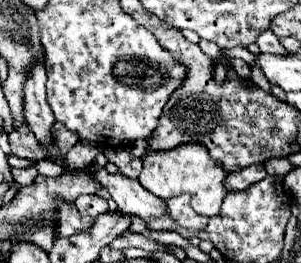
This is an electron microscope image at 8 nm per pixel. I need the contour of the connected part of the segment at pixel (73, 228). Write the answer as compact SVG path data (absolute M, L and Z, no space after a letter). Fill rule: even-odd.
M60 202L60 220L58 220L58 228L62 228L62 232L58 236L70 236L70 234L80 234L84 230L88 230L92 226L92 218L84 218L80 216L80 212L76 212L74 204L64 204Z

